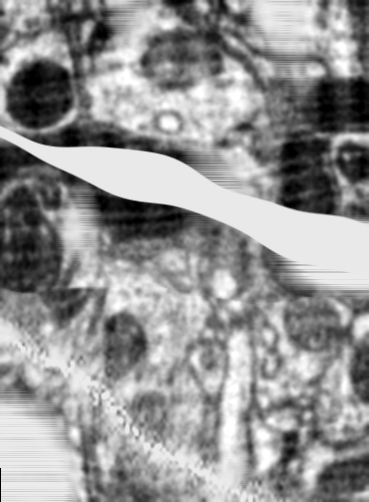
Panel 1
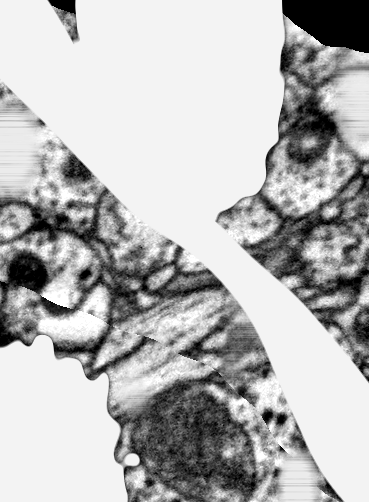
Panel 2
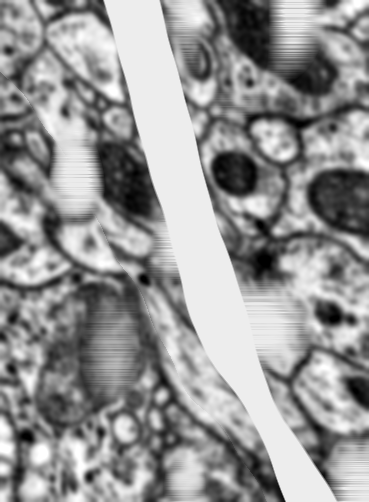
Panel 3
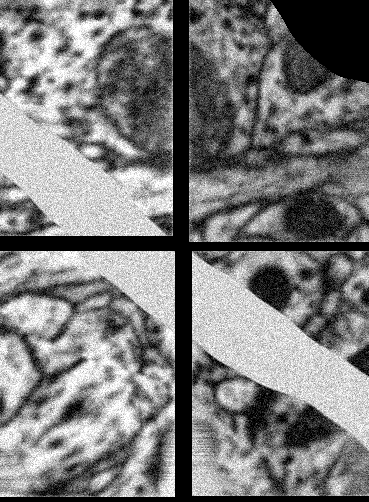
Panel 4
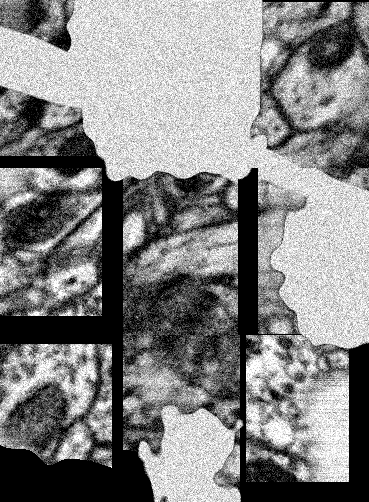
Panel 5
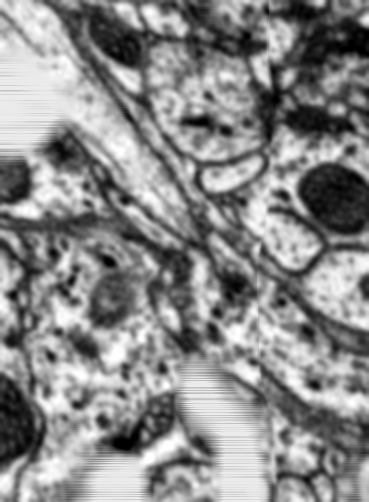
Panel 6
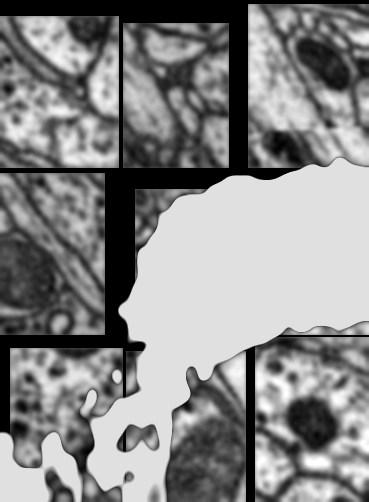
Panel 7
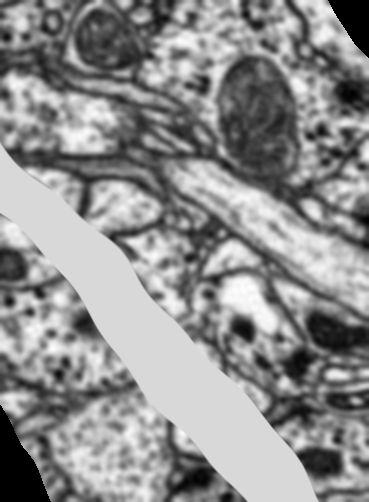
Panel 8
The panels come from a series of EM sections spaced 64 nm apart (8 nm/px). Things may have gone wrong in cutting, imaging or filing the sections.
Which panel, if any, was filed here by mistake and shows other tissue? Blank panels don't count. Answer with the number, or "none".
1

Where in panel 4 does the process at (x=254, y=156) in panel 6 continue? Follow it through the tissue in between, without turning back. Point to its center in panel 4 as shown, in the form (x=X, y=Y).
(x=219, y=230)

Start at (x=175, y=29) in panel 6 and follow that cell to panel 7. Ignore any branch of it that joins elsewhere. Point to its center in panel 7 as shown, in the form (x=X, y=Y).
(x=359, y=35)

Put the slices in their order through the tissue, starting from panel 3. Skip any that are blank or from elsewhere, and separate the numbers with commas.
3, 5, 4, 2, 8, 7, 6

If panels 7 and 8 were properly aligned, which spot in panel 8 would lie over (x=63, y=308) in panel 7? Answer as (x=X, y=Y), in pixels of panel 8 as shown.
(x=57, y=36)

